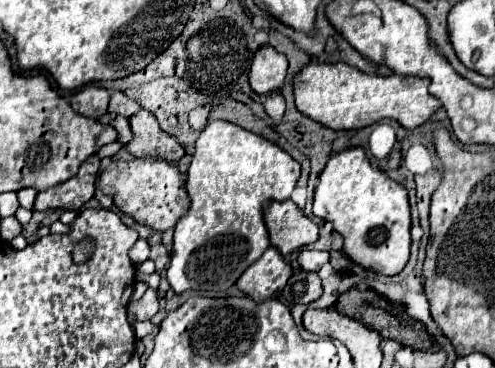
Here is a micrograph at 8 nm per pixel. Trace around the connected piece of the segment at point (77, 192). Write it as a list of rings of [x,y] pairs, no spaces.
[[[92,155],[90,159],[86,159],[86,163],[82,163],[74,179],[38,193],[32,211],[48,211],[48,209],[80,211],[82,205],[94,197],[98,171],[100,171],[100,157]]]

